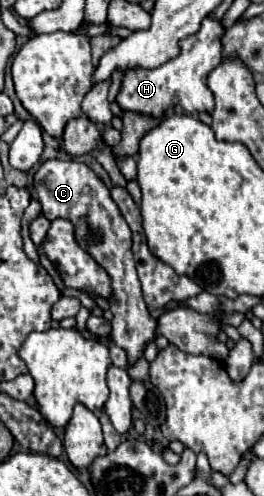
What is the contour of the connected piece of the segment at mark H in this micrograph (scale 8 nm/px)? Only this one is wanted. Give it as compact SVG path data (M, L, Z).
M206 17L202 21L202 27L196 35L184 39L180 43L182 51L178 57L162 63L156 69L132 69L124 73L122 89L116 97L116 103L124 111L140 111L154 117L160 117L170 105L180 105L186 113L194 111L212 111L214 107L214 95L208 89L206 77L208 73L222 63L222 37L226 27L220 19Z

